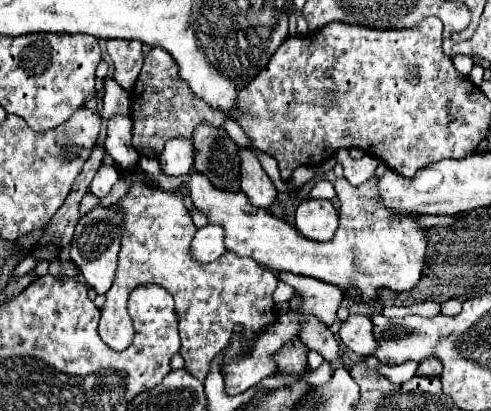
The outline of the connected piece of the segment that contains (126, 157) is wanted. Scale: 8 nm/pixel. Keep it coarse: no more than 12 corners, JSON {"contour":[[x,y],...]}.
{"contour":[[107,119],[105,149],[121,171],[139,161],[131,119]]}

